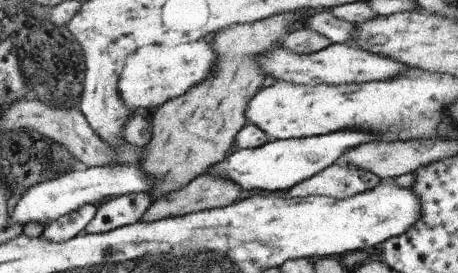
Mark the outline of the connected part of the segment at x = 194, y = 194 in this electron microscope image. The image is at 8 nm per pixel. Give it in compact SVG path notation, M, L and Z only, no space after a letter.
M206 172L192 179L180 191L174 191L152 202L141 221L154 222L167 217L224 207L234 203L241 192L242 187L236 185L234 181Z

